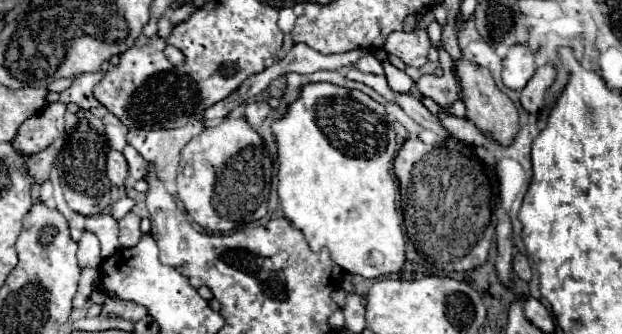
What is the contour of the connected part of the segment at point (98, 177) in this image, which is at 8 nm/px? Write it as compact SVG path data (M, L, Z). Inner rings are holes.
M78 111L76 119L78 119L78 123L68 133L66 143L58 153L56 165L58 165L60 183L62 183L68 207L82 213L82 215L96 215L96 213L104 211L110 205L110 187L112 185L106 177L108 137L106 137L104 131L96 131L96 129L104 129L104 125L92 113Z

